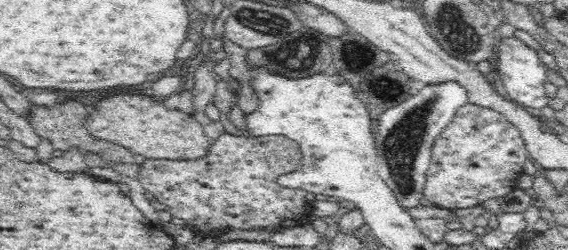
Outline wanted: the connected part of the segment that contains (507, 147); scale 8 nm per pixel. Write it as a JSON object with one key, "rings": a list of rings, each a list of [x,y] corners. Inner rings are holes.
{"rings":[[[465,103],[455,111],[451,122],[440,132],[433,144],[427,169],[424,198],[442,209],[463,209],[477,206],[487,198],[506,197],[521,183],[521,168],[527,162],[526,148],[516,129],[502,114],[489,108]]]}

